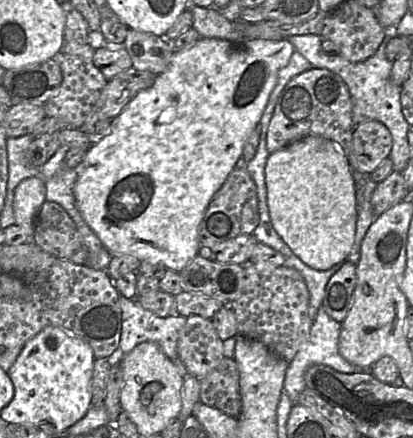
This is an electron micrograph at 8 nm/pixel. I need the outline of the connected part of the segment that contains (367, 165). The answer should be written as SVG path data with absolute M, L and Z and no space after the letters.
M376 120L360 123L353 134L349 163L352 170L371 174L389 157L392 136L387 127Z

